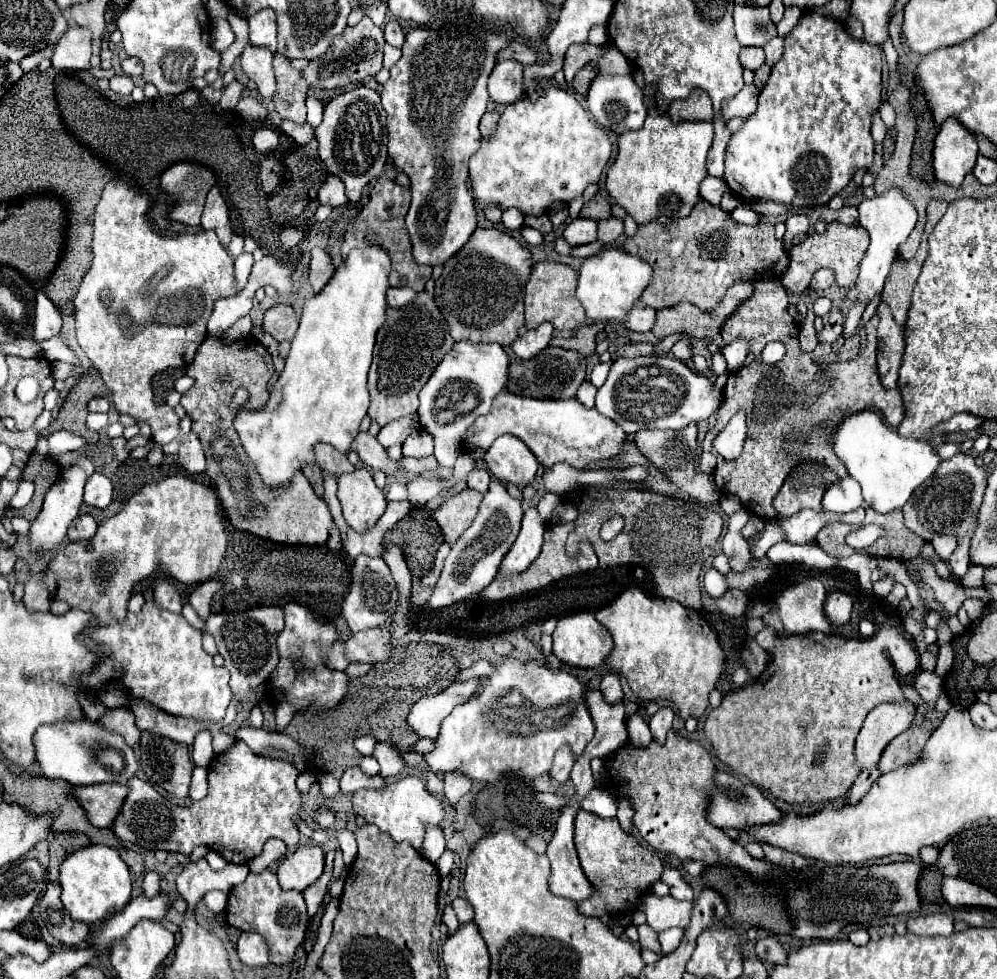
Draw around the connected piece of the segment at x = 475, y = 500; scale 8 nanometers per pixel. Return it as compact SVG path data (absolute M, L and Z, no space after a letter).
M443 490L445 502L435 510L433 518L439 522L443 528L445 542L455 544L455 540L461 536L461 532L471 526L479 504L483 500L481 492L475 490L463 490L463 492L453 492L453 490Z

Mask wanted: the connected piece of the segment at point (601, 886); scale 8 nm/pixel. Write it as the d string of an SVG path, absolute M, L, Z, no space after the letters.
M583 808L575 816L575 848L585 876L595 886L595 892L587 900L577 904L579 910L587 916L601 918L611 912L635 908L645 890L663 874L663 860L655 852L641 846L631 834L623 832L617 818L605 820Z

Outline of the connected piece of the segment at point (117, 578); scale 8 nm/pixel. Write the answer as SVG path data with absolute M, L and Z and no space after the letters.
M177 474L137 490L115 516L111 516L99 526L97 534L91 540L69 542L65 548L61 548L49 560L49 566L43 572L43 580L47 584L51 598L65 600L71 608L91 612L97 618L95 622L105 626L113 620L125 618L133 586L145 578L151 578L157 572L157 568L163 568L171 578L177 578L185 584L199 584L217 574L225 548L227 534L215 490Z

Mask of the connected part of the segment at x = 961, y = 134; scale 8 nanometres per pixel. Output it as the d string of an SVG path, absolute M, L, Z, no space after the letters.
M955 118L945 120L933 142L935 178L949 186L961 186L965 174L973 170L977 154L975 136Z

